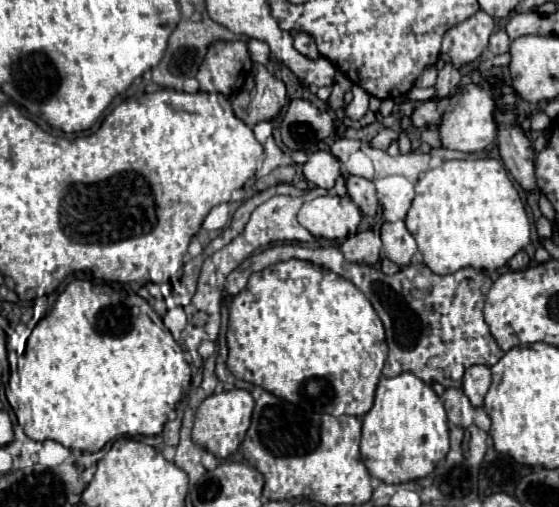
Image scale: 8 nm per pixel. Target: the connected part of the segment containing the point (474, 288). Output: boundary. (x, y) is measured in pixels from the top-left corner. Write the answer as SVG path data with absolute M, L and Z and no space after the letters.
M297 243L273 245L257 255L245 259L225 283L227 299L245 289L247 279L255 271L263 271L265 267L289 261L289 259L305 259L321 265L349 281L353 281L363 295L375 307L379 319L385 325L389 357L383 369L385 377L395 377L403 371L409 371L423 379L425 383L441 383L443 387L461 387L461 379L467 367L471 365L495 365L503 351L493 339L485 319L483 319L483 303L489 293L493 281L473 267L459 269L451 275L435 275L427 265L407 265L401 267L395 275L385 275L381 269L373 265L359 265L345 261L343 253L337 247L317 247L309 249Z

